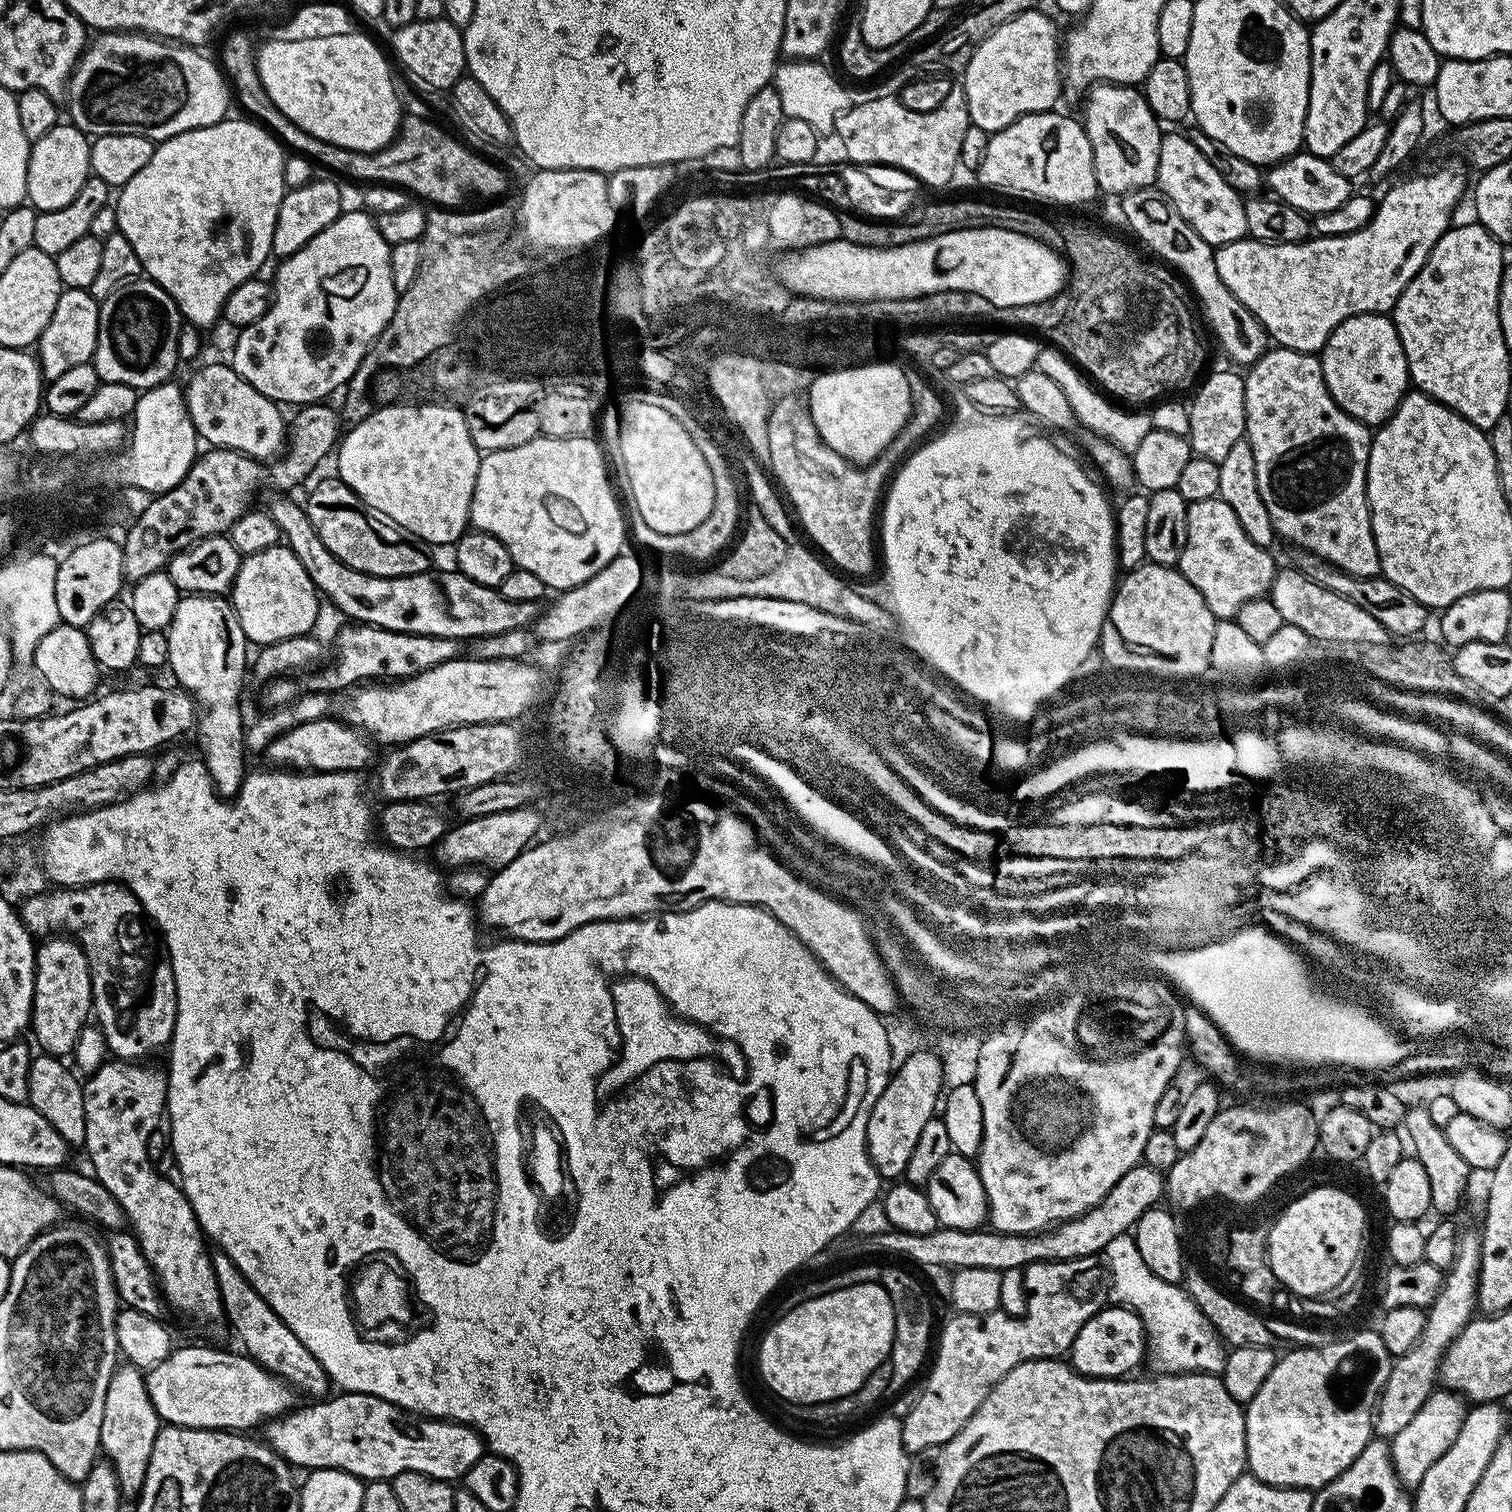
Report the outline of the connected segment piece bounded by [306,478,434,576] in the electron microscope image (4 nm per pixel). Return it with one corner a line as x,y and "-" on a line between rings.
338,478
318,481
313,486
308,500
306,499
306,507
314,530
318,530
318,538
322,538
322,542
326,542
330,554
337,556
343,564
354,570
365,572
371,576
413,576
419,572
427,572
433,567
433,545
414,534
405,532
403,528
399,528
392,521
385,520
380,513
362,503

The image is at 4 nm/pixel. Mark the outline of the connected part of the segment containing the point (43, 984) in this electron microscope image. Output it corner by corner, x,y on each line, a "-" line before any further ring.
48,938
36,950
36,977
32,999
31,1035
36,1035
41,1053
64,1058
75,1049
80,1031
92,1012
92,979
88,959
71,938

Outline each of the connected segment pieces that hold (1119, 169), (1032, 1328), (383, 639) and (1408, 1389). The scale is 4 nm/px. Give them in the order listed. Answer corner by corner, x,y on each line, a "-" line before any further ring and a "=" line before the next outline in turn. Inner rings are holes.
1101,82
1088,89
1083,104
1082,123
1090,138
1097,189
1103,195
1123,198
1127,192
1153,187
1157,183
1162,124
1150,110
1143,91
1127,84
=
1096,1256
1074,1258
1068,1261
1054,1261
1052,1263
1037,1263
1031,1264
1023,1269
1024,1288
1028,1291
1028,1301
1024,1304
1025,1316
1019,1320
1016,1316
1007,1316
1004,1310
997,1310
988,1312
984,1315
963,1315
953,1314
944,1324
944,1329
939,1329
938,1343
934,1348
934,1359
931,1361
930,1369
932,1373
928,1376
928,1381
925,1382
924,1388
919,1389
920,1397
918,1402
914,1402
914,1406
909,1412
900,1420
900,1433
902,1434
902,1442
904,1443
904,1450
909,1454
915,1454
926,1450
927,1448
936,1450
941,1446
951,1442
955,1436
962,1430
962,1426
966,1426
966,1422
970,1422
970,1418
978,1410
978,1406
982,1406
982,1402
990,1394
990,1390
998,1382
1002,1382
1002,1378
1006,1378
1006,1374
1010,1374
1010,1370
1014,1370
1014,1366
1022,1366
1022,1362
1030,1362
1031,1360
1054,1360
1057,1358
1064,1358
1071,1353
1072,1343
1074,1338
1078,1338
1078,1330
1082,1330
1082,1326
1094,1314
1098,1314
1109,1303
1110,1300
1110,1277
1106,1271
1105,1265
1100,1264
=
348,622
345,625
336,636
336,661
333,664
325,663
319,670
313,671
316,673
308,680
307,691
335,694
351,684
360,686
365,682
379,681
381,678
388,682
408,680
411,676
422,674
461,655
462,644
459,640
395,632
376,628
373,624
=
1474,1231
1464,1232
1456,1247
1456,1257
1444,1272
1444,1284
1432,1307
1427,1309
1426,1330
1422,1338
1405,1356
1395,1357
1390,1378
1380,1391
1374,1413
1374,1432
1377,1437
1391,1438
1398,1434
1418,1414
1422,1402
1437,1387
1440,1358
1452,1339
1468,1325
1477,1311
1476,1286
1480,1283
1480,1237

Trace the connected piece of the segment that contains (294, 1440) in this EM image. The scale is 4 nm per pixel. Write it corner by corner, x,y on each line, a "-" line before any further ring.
340,1392
331,1398
325,1398
319,1402
313,1403
313,1408
297,1407
294,1411
283,1416
278,1416
274,1420
267,1421
266,1427
263,1429
263,1439
268,1447
273,1448
283,1460
288,1461
289,1465
295,1466
297,1469
311,1470
314,1468
340,1468
343,1472
349,1472
357,1476
359,1480
365,1482
369,1480
391,1480
393,1476
402,1474
403,1472
421,1472
427,1476
433,1476
439,1480
447,1480
449,1482
459,1481
466,1474
466,1470
470,1470
470,1466
474,1466
474,1462
478,1462
478,1458
485,1455
486,1445
480,1438
479,1432
475,1428
467,1428
465,1424
455,1424
453,1420
433,1420
426,1416
418,1416
404,1409
394,1406
390,1402
386,1402
377,1396
367,1396
361,1392

